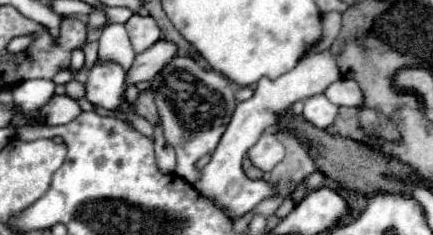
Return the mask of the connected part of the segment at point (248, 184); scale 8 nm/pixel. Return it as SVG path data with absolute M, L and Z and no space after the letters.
M327 48L317 54L307 54L305 58L299 60L299 64L291 72L279 76L277 80L267 80L267 78L259 80L255 94L249 100L243 100L237 104L235 114L233 114L219 146L211 154L211 162L203 168L201 180L195 184L195 190L201 192L203 196L207 196L213 204L229 208L233 218L239 218L239 216L251 212L261 200L277 196L279 184L265 182L265 180L249 180L241 170L241 160L243 160L245 152L255 144L255 140L259 140L259 136L265 130L275 126L281 120L283 112L287 112L295 102L311 98L315 94L323 94L335 80L339 80L337 58L339 58L339 54L333 52L331 48Z

